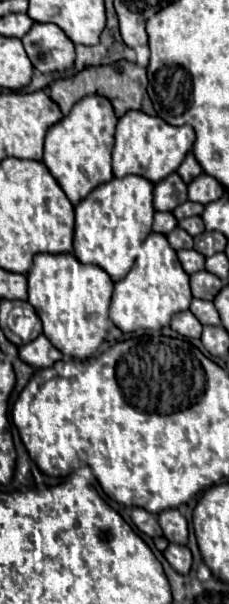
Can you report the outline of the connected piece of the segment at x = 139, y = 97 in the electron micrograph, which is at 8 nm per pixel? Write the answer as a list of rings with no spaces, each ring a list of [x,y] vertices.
[[[120,61],[120,63],[108,65],[108,67],[88,67],[82,73],[70,77],[70,79],[58,79],[48,89],[48,95],[50,95],[50,99],[54,99],[54,103],[58,103],[60,111],[64,115],[68,115],[70,109],[74,107],[74,103],[78,103],[86,95],[106,97],[112,103],[116,117],[122,117],[126,111],[132,111],[132,109],[154,115],[152,103],[150,103],[150,99],[146,95],[146,85],[148,85],[146,83],[146,69],[142,69],[142,67],[134,65],[134,63],[128,63],[128,61]]]

